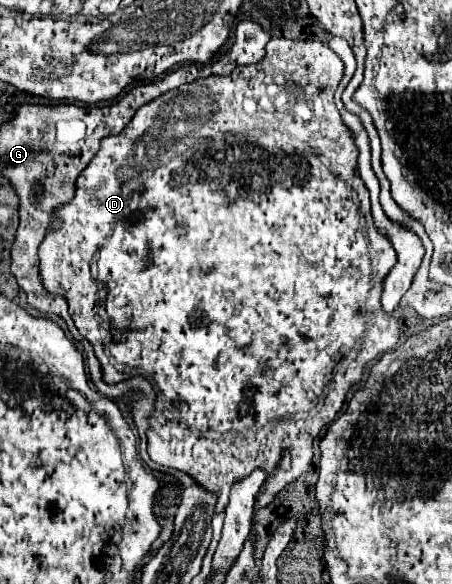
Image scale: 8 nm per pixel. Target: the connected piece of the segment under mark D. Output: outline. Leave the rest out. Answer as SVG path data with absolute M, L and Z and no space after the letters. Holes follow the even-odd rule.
M271 37L271 41L267 43L265 49L267 49L267 53L265 53L265 59L261 59L261 63L253 63L253 65L237 67L233 73L229 73L229 75L225 75L225 77L223 77L223 75L211 75L211 77L207 77L207 79L197 79L197 81L193 81L193 83L185 83L185 85L181 85L179 89L169 91L169 93L161 95L159 99L153 99L151 103L147 103L145 107L141 107L141 111L137 111L137 115L131 119L131 123L125 127L125 131L121 131L121 135L117 135L117 137L105 137L105 139L101 141L101 149L99 149L99 153L91 159L89 167L79 175L79 179L77 179L77 191L75 191L73 199L71 199L69 203L65 203L65 207L57 207L57 211L53 213L55 217L59 217L59 219L63 221L63 225L61 225L59 229L49 229L47 235L45 235L45 239L43 239L43 243L41 243L41 247L39 247L39 261L41 261L41 279L43 279L43 285L45 285L45 289L47 289L49 293L59 293L59 295L65 295L65 297L67 297L69 313L71 313L71 317L73 317L73 321L75 321L75 327L79 329L79 333L81 333L87 341L91 341L97 359L99 359L101 365L103 365L105 381L107 381L107 383L117 383L117 381L121 381L121 379L129 379L135 375L143 375L143 377L147 377L147 379L151 381L157 391L155 413L159 413L159 415L155 415L155 421L151 423L149 457L151 457L155 463L159 463L159 465L161 465L161 461L165 461L167 467L175 467L175 469L181 469L181 471L185 471L185 473L191 473L191 475L197 479L199 485L203 485L203 487L205 487L207 491L211 491L211 493L217 493L217 495L219 495L219 497L217 497L217 507L215 507L217 513L221 513L223 507L227 505L227 501L229 501L229 489L231 489L231 485L233 485L237 479L243 479L243 473L245 473L245 477L247 477L247 475L249 475L253 469L257 469L257 467L263 467L263 469L267 471L267 491L257 499L255 509L261 509L261 507L269 505L269 503L273 501L273 497L285 487L285 483L291 483L291 481L295 481L301 473L305 473L305 471L309 469L309 465L311 465L311 457L313 457L313 439L319 435L319 431L321 431L327 423L331 423L331 421L336 418L339 409L342 408L346 401L347 391L351 389L353 383L357 383L357 381L361 379L363 365L365 365L367 361L371 361L377 353L383 353L383 351L393 349L393 347L397 345L397 341L399 341L399 331L397 331L399 325L397 325L397 321L395 321L393 317L387 317L387 313L381 311L381 303L379 303L379 297L381 297L381 281L383 281L383 275L387 275L389 269L395 265L395 251L393 251L391 243L387 241L387 237L379 235L377 229L375 229L375 225L373 225L373 219L371 219L371 203L369 203L369 191L367 191L367 187L365 187L361 175L357 175L357 155L359 155L359 151L357 151L357 147L355 147L355 143L353 143L353 139L351 139L349 129L343 125L343 121L341 121L341 117L339 117L339 111L335 109L335 103L333 103L333 93L335 93L335 89L337 89L337 85L339 85L339 81L341 81L341 77L343 77L343 69L345 69L345 67L343 67L343 63L341 63L341 59L339 59L339 57L337 57L337 55L325 45L325 43L321 43L321 41L295 41L295 39L283 39L283 37L275 39L275 37ZM105 235L109 235L109 239L107 239L107 243L99 249L99 257L97 257L97 269L99 269L99 271L97 271L97 279L99 279L101 283L105 283L105 287L107 287L105 293L103 293L103 297L101 297L101 301L99 301L99 305L97 305L97 315L101 317L101 327L103 327L103 337L101 337L101 327L99 327L97 317L95 317L95 313L93 313L93 307L95 307L95 301L97 301L97 285L95 285L95 279L93 279L93 275L91 275L89 263L93 261L93 257L95 257L95 253L97 253L97 247L105 241ZM297 413L301 413L301 415L307 413L307 419L295 419L293 425L291 425L291 423L287 423L287 425L285 425L285 423L271 423L271 421L281 421L281 419L293 419ZM283 449L289 449L289 451L291 451L291 469L289 469L289 471L279 471L279 469L277 469L277 463L279 463L279 459L281 459L281 451L283 451Z

